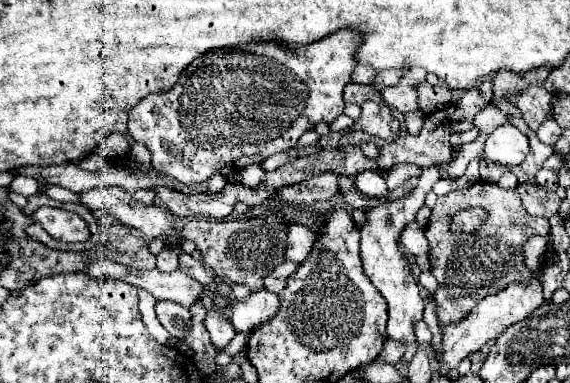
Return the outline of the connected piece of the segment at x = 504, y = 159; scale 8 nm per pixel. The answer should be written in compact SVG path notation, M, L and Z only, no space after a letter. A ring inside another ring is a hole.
M506 124L506 126L498 126L488 136L484 148L484 160L518 166L524 162L528 152L530 152L528 136L524 136L516 126Z

